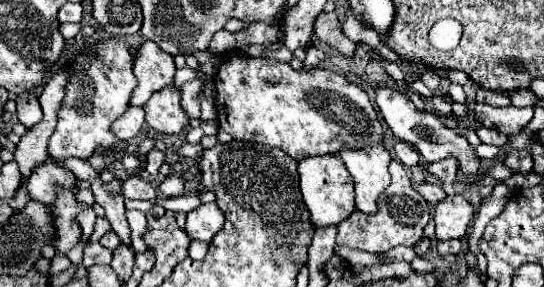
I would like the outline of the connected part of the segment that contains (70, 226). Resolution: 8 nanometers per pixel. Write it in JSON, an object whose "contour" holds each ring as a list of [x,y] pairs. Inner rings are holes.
{"contour":[[[65,192],[65,196],[61,196],[61,200],[53,202],[55,210],[55,228],[57,228],[57,236],[55,236],[55,248],[63,254],[67,254],[77,240],[81,238],[81,226],[77,222],[77,214],[81,210],[85,210],[87,206],[77,202],[75,196],[69,196],[69,192]]]}

